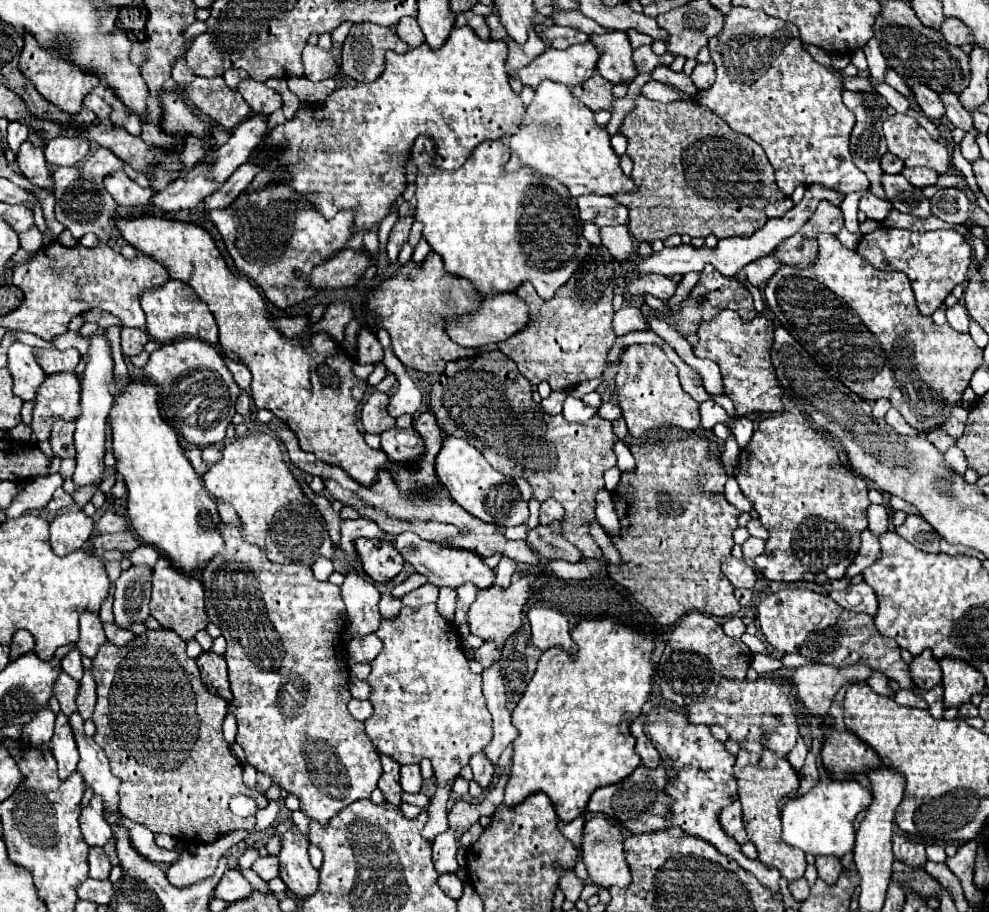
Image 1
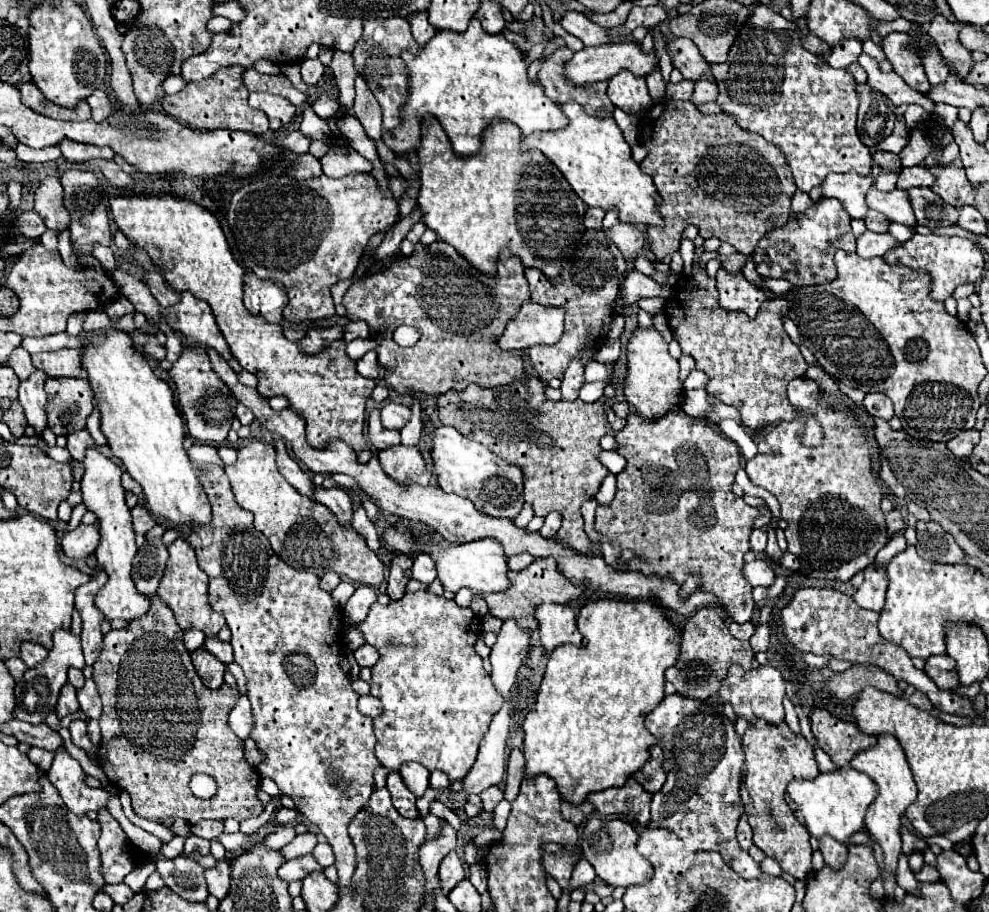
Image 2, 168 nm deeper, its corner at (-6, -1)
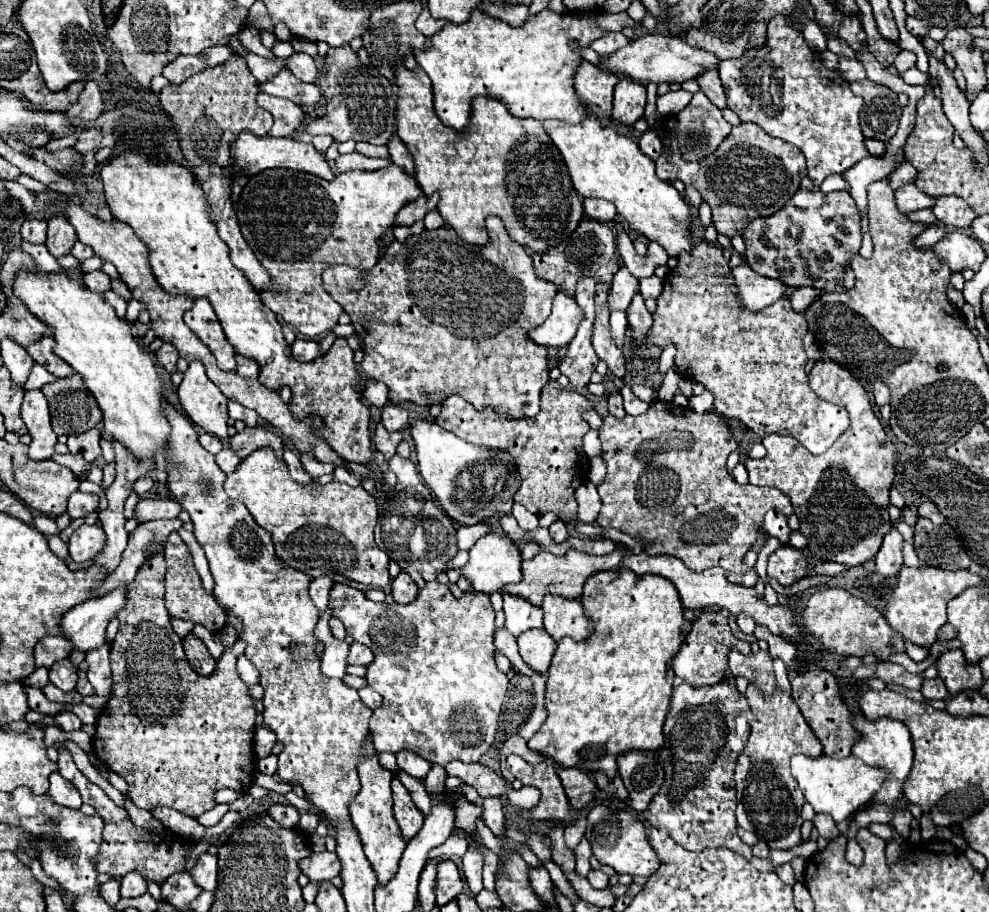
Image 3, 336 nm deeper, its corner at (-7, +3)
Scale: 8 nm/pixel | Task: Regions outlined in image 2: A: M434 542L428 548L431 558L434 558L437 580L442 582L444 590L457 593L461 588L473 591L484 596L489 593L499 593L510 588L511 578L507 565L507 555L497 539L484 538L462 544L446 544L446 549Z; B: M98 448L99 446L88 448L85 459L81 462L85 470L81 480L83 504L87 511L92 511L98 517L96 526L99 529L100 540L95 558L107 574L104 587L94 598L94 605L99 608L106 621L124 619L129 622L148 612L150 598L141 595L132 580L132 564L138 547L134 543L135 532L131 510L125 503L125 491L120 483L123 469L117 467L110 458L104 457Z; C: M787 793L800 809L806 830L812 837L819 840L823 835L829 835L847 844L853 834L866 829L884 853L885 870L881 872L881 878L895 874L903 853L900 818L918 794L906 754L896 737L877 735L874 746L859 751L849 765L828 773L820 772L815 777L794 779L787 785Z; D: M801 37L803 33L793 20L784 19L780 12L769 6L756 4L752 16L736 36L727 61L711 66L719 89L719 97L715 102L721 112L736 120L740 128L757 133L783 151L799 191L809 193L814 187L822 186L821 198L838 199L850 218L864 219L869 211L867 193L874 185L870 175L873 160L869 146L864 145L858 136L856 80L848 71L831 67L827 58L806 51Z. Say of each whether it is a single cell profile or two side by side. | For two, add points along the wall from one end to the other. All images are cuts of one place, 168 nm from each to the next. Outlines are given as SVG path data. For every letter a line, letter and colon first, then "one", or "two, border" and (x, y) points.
A: one
B: one
C: two, border (849, 765), (865, 772), (877, 786), (877, 793), (864, 815), (864, 828)
D: two, border (869, 174), (860, 174), (855, 170), (831, 172), (821, 185)

